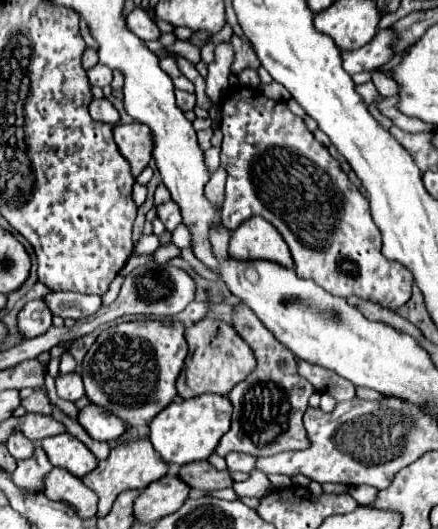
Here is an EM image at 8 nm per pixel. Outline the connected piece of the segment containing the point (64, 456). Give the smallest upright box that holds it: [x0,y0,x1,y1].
[41,432,97,478]

